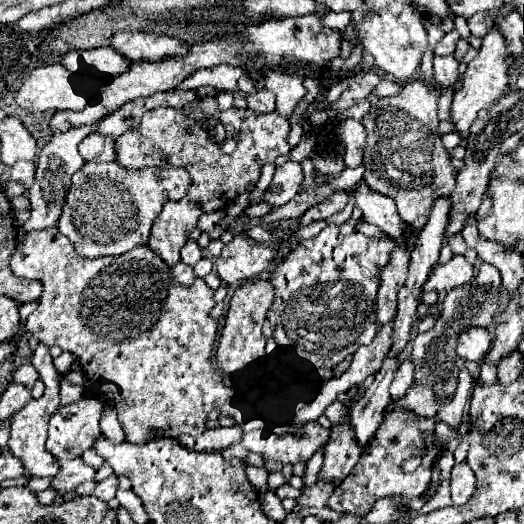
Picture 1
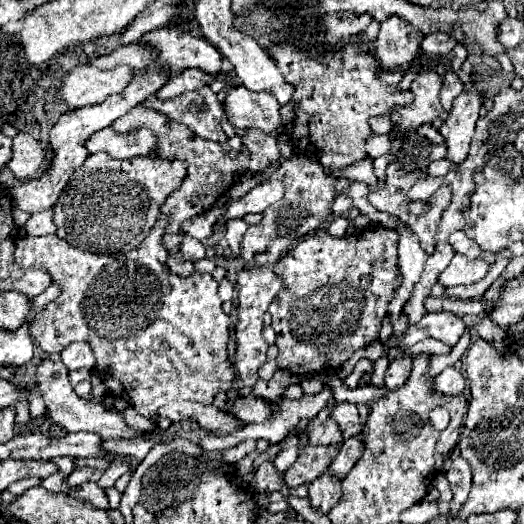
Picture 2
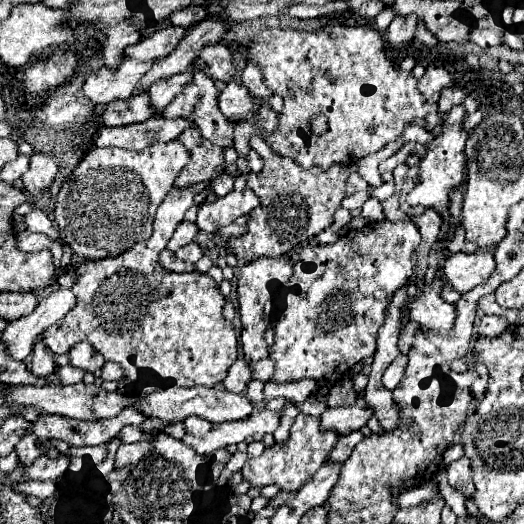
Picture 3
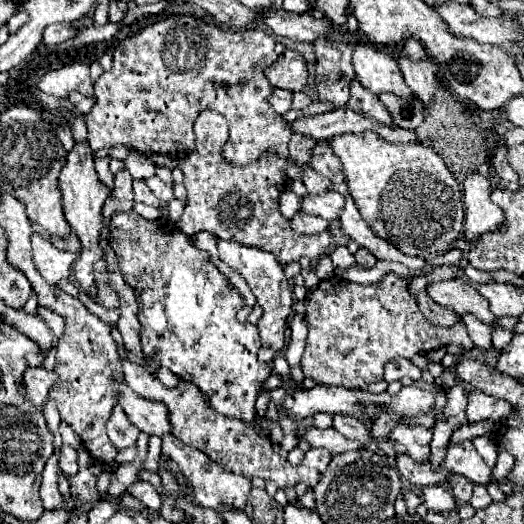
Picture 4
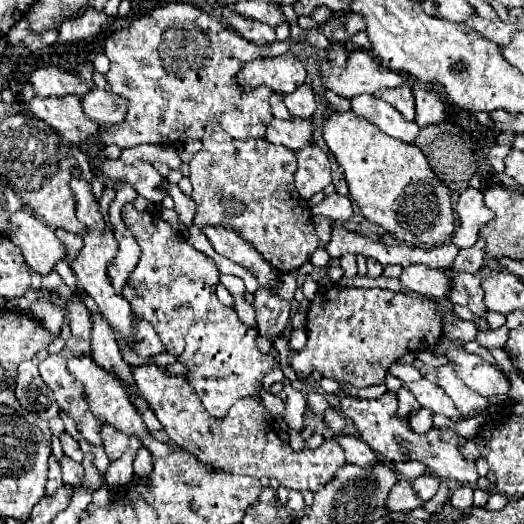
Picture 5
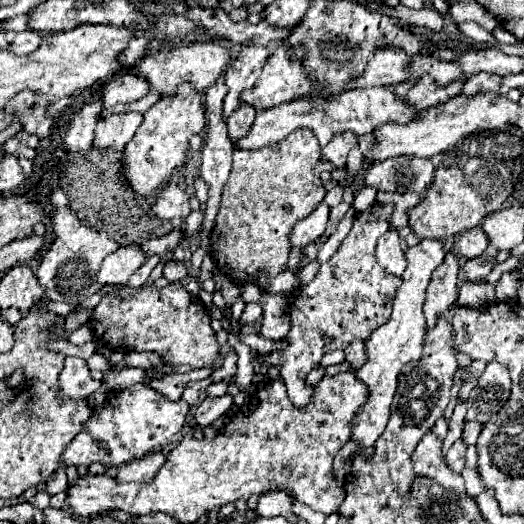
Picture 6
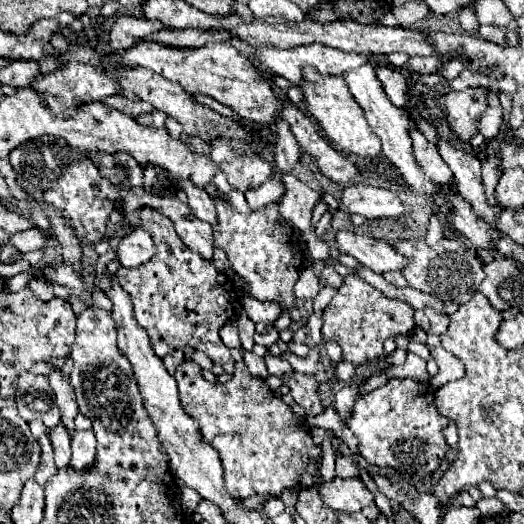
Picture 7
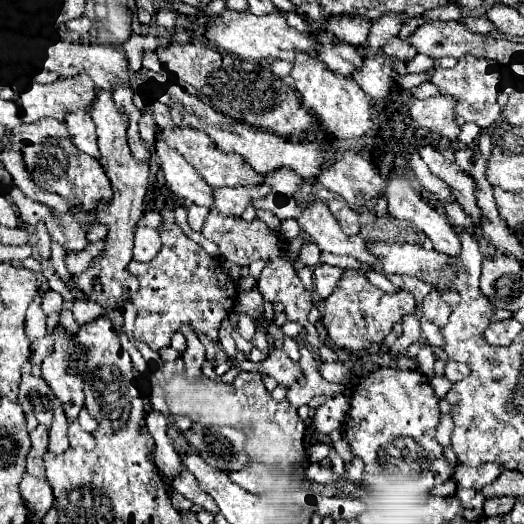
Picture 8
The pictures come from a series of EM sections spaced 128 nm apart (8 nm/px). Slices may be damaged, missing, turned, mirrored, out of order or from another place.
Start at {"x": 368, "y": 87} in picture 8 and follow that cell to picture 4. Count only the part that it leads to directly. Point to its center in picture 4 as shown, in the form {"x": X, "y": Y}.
{"x": 407, "y": 113}

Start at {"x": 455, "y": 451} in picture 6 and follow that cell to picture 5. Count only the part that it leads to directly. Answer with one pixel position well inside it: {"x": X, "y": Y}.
{"x": 72, "y": 473}

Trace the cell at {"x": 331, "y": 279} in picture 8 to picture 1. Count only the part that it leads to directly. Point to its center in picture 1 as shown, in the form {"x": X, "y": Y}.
{"x": 190, "y": 254}

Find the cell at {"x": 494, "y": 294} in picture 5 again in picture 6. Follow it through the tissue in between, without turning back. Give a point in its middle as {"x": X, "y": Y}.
{"x": 18, "y": 291}

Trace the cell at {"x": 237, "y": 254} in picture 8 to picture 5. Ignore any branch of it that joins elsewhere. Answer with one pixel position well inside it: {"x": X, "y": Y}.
{"x": 245, "y": 186}

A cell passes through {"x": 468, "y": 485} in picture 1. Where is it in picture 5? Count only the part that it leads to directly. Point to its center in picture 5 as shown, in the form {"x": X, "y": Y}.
{"x": 71, "y": 448}

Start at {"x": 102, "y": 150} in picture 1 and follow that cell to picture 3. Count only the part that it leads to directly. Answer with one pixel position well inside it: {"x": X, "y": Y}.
{"x": 139, "y": 137}

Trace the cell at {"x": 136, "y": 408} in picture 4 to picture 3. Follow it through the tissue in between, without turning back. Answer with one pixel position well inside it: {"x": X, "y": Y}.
{"x": 342, "y": 420}

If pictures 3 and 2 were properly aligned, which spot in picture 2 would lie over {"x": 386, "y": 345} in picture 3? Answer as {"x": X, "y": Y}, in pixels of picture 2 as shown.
{"x": 386, "y": 345}

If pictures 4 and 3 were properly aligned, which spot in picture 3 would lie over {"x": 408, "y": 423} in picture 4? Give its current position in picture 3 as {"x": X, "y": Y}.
{"x": 115, "y": 423}

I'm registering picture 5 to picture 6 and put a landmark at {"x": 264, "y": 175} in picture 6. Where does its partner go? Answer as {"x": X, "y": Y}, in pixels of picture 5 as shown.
{"x": 259, "y": 175}

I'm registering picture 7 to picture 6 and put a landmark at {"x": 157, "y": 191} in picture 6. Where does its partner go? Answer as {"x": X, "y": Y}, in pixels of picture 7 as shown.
{"x": 366, "y": 191}

